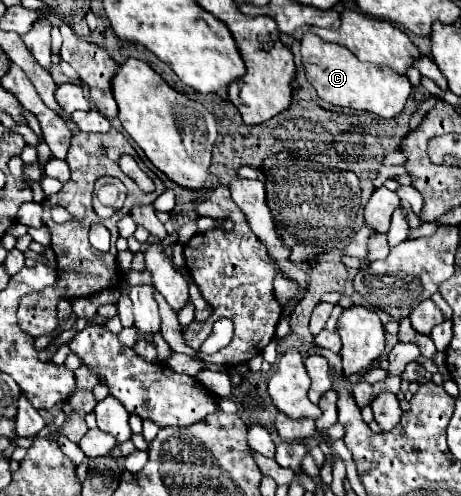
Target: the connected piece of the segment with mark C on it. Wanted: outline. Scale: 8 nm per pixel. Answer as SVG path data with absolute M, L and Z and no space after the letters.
M306 31L300 39L302 43L302 63L306 67L306 75L310 83L314 85L316 93L338 107L350 107L350 109L362 109L372 111L384 119L392 119L400 115L400 111L406 105L406 99L412 93L412 83L406 75L400 75L392 69L382 69L372 63L360 63L358 57L336 43L326 43L320 37Z

